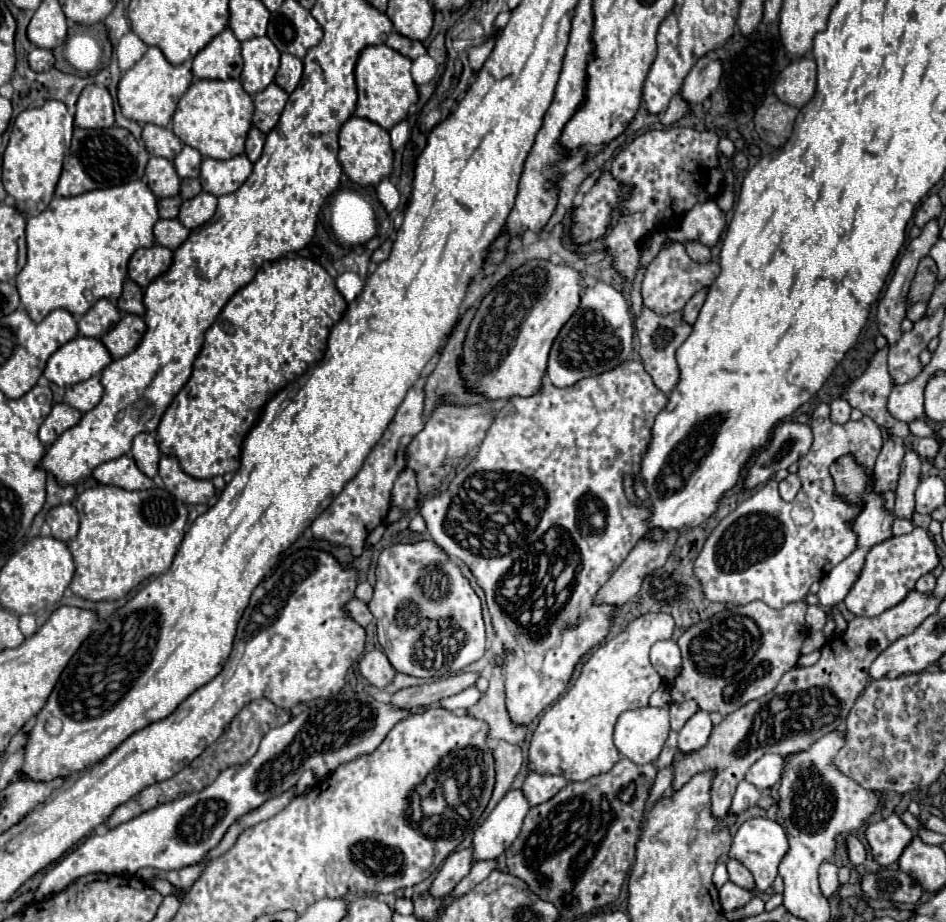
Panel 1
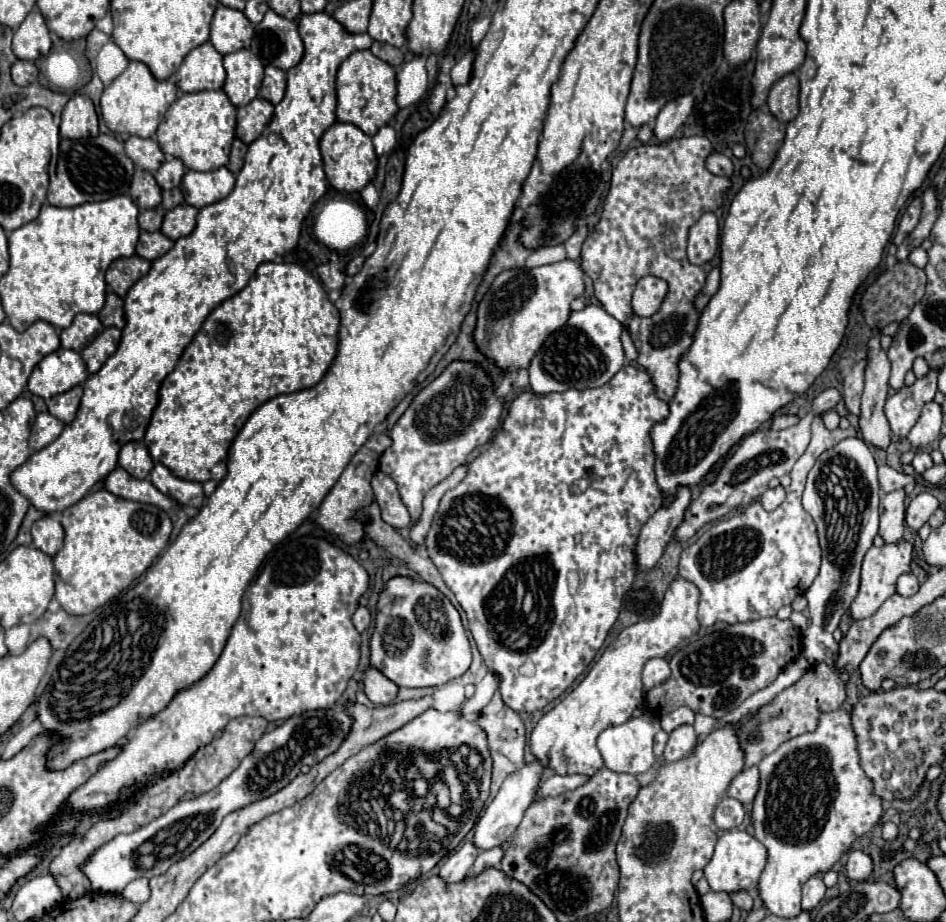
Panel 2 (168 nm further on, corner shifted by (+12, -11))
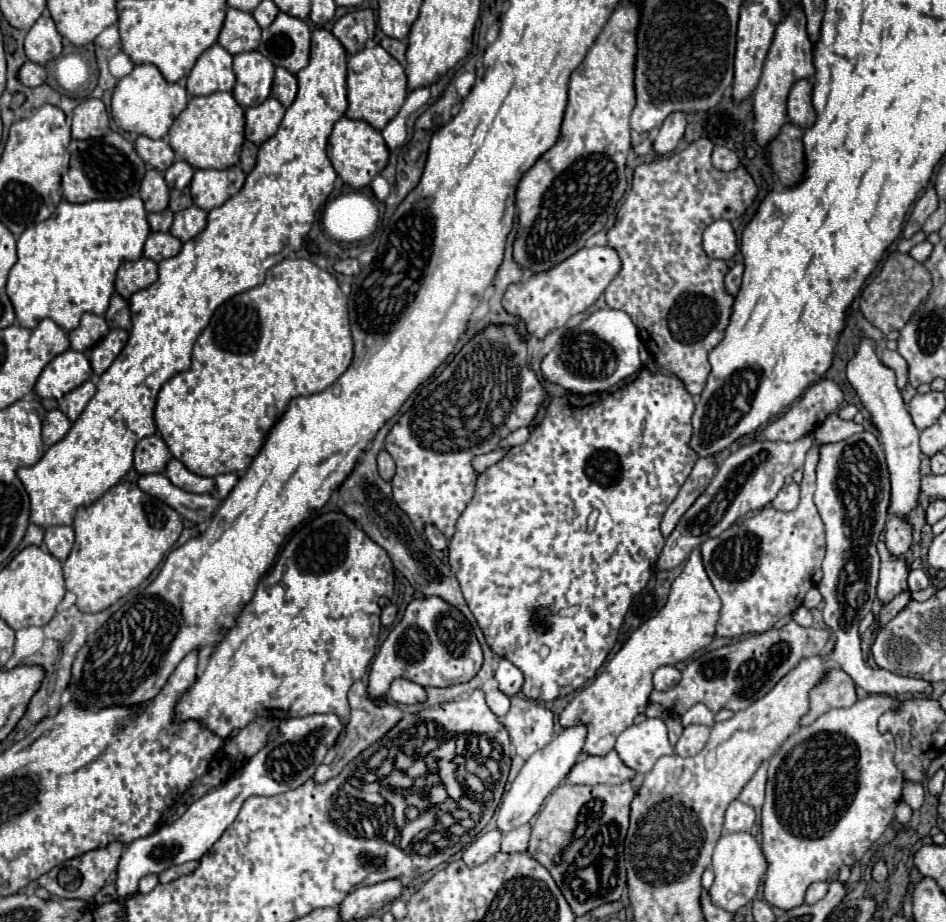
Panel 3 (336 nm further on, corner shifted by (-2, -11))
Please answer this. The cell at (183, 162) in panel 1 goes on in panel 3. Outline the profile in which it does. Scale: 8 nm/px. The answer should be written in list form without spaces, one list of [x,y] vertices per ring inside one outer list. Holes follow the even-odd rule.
[[[177,160],[177,162],[173,162],[173,164],[169,166],[169,170],[165,172],[165,182],[167,182],[169,188],[179,188],[179,190],[183,190],[183,188],[189,186],[189,182],[191,182],[191,178],[193,178],[193,172],[195,172],[195,170],[193,170],[185,160]]]

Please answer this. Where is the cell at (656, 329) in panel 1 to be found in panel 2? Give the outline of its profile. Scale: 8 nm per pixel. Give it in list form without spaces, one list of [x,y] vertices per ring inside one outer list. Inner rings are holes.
[[[705,136],[631,148],[613,170],[597,230],[589,232],[581,248],[581,268],[593,280],[597,300],[611,316],[625,324],[639,350],[637,364],[649,372],[657,396],[665,402],[677,390],[677,364],[693,344],[701,318],[693,302],[711,270],[711,264],[695,266],[687,260],[687,234],[701,214],[715,212],[721,206],[723,194],[731,188],[729,178],[715,176],[705,168],[705,158],[711,150],[713,146]],[[643,276],[657,276],[669,286],[665,302],[649,318],[637,316],[631,308],[635,284]]]

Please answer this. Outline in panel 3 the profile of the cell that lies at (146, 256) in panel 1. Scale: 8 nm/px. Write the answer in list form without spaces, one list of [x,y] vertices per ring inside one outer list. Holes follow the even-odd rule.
[[[139,258],[135,262],[125,262],[117,270],[115,288],[123,298],[131,298],[131,294],[151,286],[157,278],[157,264],[149,258]]]

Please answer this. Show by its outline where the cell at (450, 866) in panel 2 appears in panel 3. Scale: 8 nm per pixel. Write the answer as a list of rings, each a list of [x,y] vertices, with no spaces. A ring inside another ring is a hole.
[[[496,815],[492,817],[487,826],[481,831],[481,836],[477,836],[463,852],[463,862],[467,866],[479,866],[483,862],[487,862],[493,854],[499,852],[499,844],[501,844],[501,838],[503,838],[503,832],[499,830],[493,830],[496,828]]]

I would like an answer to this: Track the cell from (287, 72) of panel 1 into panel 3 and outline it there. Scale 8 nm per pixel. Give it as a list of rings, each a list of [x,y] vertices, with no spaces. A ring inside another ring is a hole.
[[[277,68],[275,70],[275,80],[271,86],[271,96],[277,98],[285,108],[293,104],[295,96],[297,96],[297,78],[295,74],[291,74],[285,68]]]

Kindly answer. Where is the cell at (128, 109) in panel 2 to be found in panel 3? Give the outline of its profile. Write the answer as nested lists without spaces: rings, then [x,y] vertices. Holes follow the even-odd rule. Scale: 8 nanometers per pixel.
[[[137,64],[133,72],[121,78],[111,100],[113,122],[125,132],[143,134],[147,138],[165,138],[173,120],[187,106],[187,90],[181,84],[171,84],[163,78],[155,64]]]

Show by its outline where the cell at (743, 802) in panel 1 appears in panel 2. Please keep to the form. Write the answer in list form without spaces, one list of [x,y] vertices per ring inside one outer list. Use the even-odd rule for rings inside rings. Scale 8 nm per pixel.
[[[725,796],[715,808],[715,826],[719,830],[737,828],[743,822],[743,816],[745,816],[745,808],[741,806],[741,802]]]

